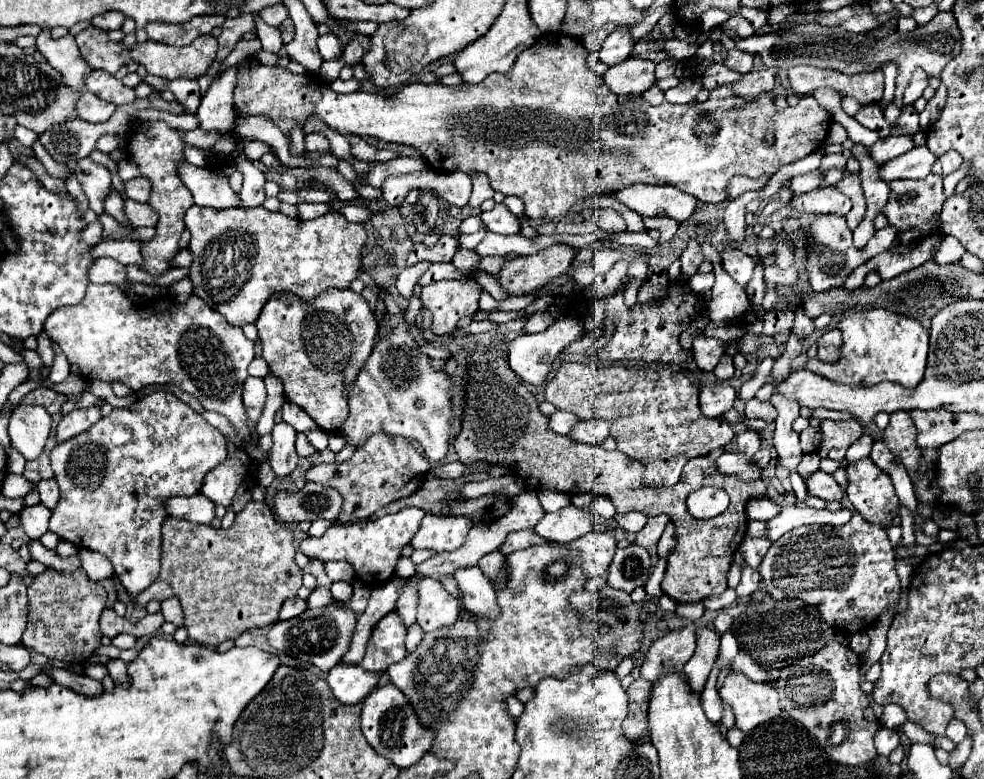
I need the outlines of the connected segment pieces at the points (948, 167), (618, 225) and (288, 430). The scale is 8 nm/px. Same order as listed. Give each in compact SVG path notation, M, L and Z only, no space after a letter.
M948 151L948 153L944 153L944 155L938 157L938 159L940 159L940 163L942 163L942 175L944 175L944 177L950 175L950 173L954 173L954 171L958 171L960 165L962 165L962 157L960 157L956 151Z
M596 209L596 211L600 213L600 217L598 217L598 227L600 227L602 231L606 231L606 233L620 233L620 231L626 229L622 217L620 217L616 211L612 211L612 209Z
M276 423L272 429L272 449L270 449L270 465L276 475L290 475L296 467L298 455L294 449L296 429L288 423Z

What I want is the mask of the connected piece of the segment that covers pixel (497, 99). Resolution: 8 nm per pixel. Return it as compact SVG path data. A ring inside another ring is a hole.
M546 33L538 39L538 43L534 43L534 47L528 47L526 51L522 51L522 55L518 55L514 67L508 71L508 73L492 73L488 75L484 81L476 83L476 85L470 85L470 83L462 83L458 87L450 87L450 85L444 85L444 83L412 83L408 87L404 87L400 93L396 93L394 97L388 97L384 99L382 95L374 95L374 93L362 93L362 91L356 91L356 93L334 93L330 89L330 85L322 79L316 79L316 75L294 75L290 73L288 69L280 69L280 67L266 67L262 63L258 63L254 57L248 57L240 63L238 67L238 83L236 83L236 89L234 89L234 107L236 107L236 113L246 117L246 115L268 115L274 119L274 123L282 129L282 131L290 131L294 127L294 123L300 123L304 125L306 117L316 113L320 119L324 119L332 129L336 129L338 133L350 133L350 135L370 135L370 137L378 137L378 139L384 139L384 141L394 141L394 143L404 143L404 145L412 145L414 149L418 149L418 153L430 163L430 167L434 171L484 171L488 177L490 177L490 185L494 191L500 191L504 195L516 195L524 201L524 213L526 217L530 219L554 219L554 217L560 217L564 215L570 205L574 205L578 199L582 197L590 197L590 195L604 195L604 193L618 193L622 191L624 187L630 187L634 183L652 183L652 185L674 185L678 187L680 191L684 193L690 193L694 195L698 201L702 203L718 203L726 197L726 185L730 181L732 175L748 175L748 177L760 177L760 175L774 175L782 165L788 165L792 161L798 161L806 155L810 155L812 151L816 151L824 139L826 139L826 133L828 133L828 125L830 125L830 115L816 103L816 99L812 95L804 95L800 97L798 105L796 107L786 107L784 111L774 111L774 105L772 105L772 95L762 95L762 97L756 97L756 101L750 101L750 99L744 99L744 97L738 97L734 95L732 91L732 85L726 83L726 85L720 85L716 87L708 101L704 103L694 103L694 105L672 105L672 103L660 103L660 105L648 105L640 95L616 95L612 93L604 79L598 77L596 73L592 73L586 65L586 57L588 57L588 51L584 49L584 45L574 39L574 37L568 37L564 33ZM700 115L714 115L714 119L718 121L718 127L720 127L720 133L718 133L718 141L714 145L702 145L698 143L696 135L694 135L694 125L696 125L696 119ZM484 129L484 137L482 139L476 139L480 135L480 131ZM766 129L772 129L774 135L776 135L776 141L772 147L768 147L764 143L764 133Z

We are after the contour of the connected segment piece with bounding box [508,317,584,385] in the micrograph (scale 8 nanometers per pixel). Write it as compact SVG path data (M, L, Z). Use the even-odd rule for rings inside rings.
M562 317L562 319L556 319L546 331L542 333L536 333L536 335L528 335L528 333L522 333L518 335L516 339L510 341L508 345L508 363L510 363L510 369L522 377L526 383L530 385L540 385L546 375L550 373L550 365L552 361L556 359L556 355L562 351L565 347L574 341L580 339L582 335L582 323L576 321L573 317Z

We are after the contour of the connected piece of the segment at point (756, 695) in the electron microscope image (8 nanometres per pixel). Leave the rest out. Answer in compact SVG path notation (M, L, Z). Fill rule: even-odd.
M730 671L720 687L720 697L736 715L736 727L744 733L778 717L778 693L772 685L750 681L744 673Z

